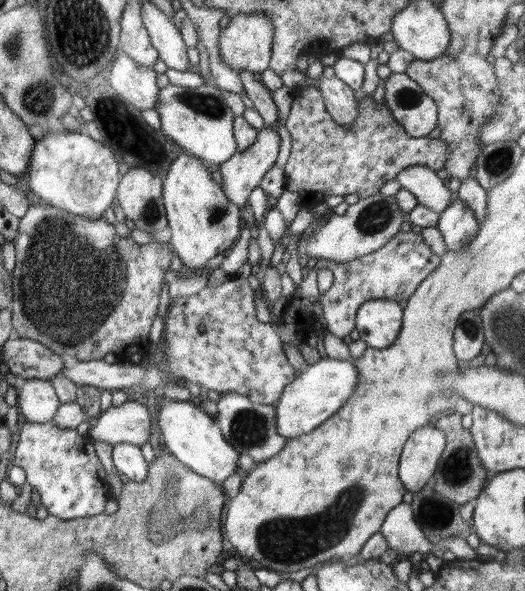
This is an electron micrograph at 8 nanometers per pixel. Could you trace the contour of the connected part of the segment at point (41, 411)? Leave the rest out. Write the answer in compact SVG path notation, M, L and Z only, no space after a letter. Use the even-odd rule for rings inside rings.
M24 379L17 382L17 409L21 419L44 424L54 419L61 402L50 381Z

